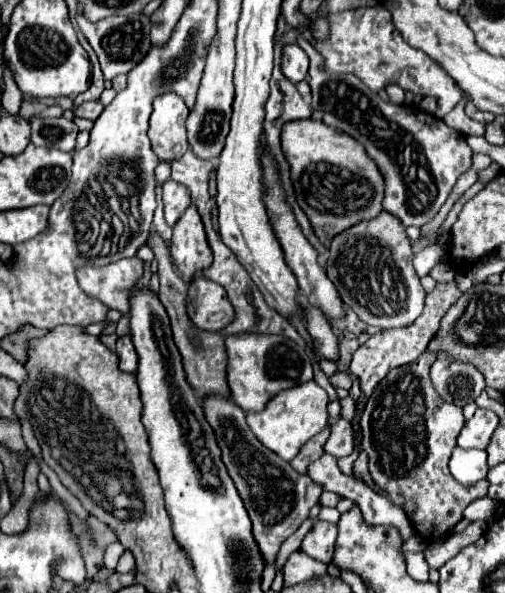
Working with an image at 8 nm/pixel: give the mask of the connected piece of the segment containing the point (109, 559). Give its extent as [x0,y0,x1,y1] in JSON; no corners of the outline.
[105,542,125,570]

